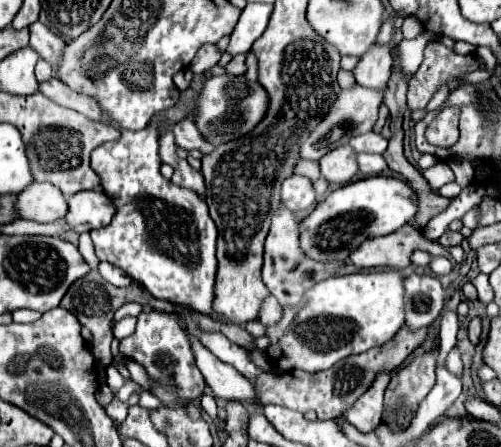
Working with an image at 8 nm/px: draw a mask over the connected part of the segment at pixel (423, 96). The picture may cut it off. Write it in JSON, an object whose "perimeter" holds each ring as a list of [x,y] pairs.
{"perimeter":[[[431,41],[425,47],[425,59],[419,67],[419,71],[409,81],[407,91],[407,105],[411,111],[425,109],[433,93],[439,89],[441,83],[453,81],[459,73],[477,69],[479,59],[477,55],[459,55],[453,49],[445,47],[439,41]]]}

